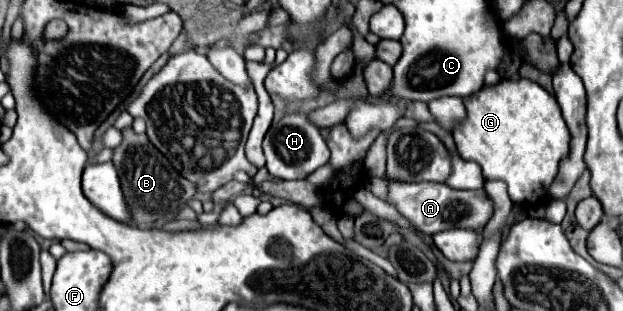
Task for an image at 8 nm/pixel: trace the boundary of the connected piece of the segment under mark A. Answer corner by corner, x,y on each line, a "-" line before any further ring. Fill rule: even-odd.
388,180
388,202
424,234
436,234
448,228
480,228
492,216
492,202
484,190
452,190
436,182
400,182

